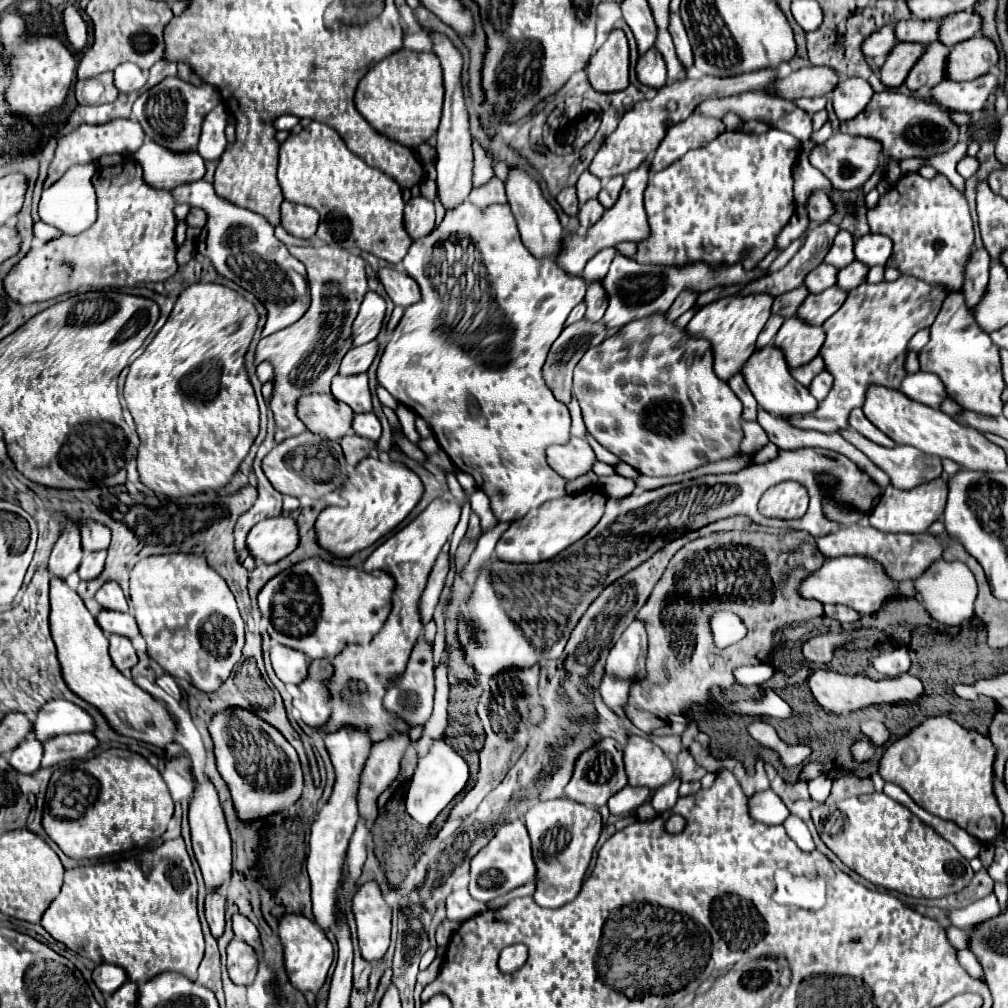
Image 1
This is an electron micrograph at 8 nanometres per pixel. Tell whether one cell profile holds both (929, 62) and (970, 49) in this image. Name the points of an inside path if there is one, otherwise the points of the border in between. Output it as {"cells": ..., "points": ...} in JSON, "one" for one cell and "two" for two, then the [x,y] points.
{"cells":"two","points":[[945,79],[944,69],[946,66],[946,59],[948,58],[950,52],[950,47]]}

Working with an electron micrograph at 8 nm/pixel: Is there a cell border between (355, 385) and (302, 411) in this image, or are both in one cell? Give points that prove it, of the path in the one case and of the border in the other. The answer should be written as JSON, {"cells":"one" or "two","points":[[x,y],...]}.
{"cells":"two","points":[[330,393],[337,400],[345,402],[347,406],[350,406],[354,410],[354,413],[356,415]]}

